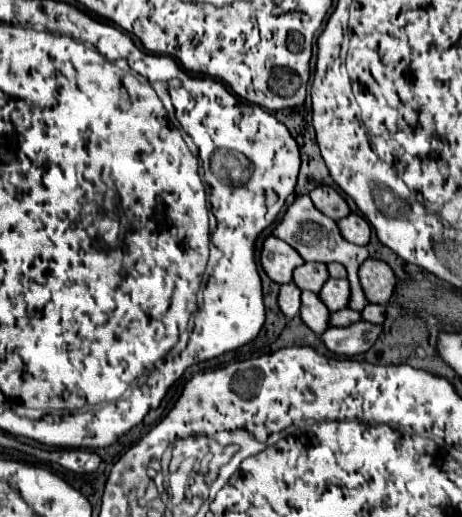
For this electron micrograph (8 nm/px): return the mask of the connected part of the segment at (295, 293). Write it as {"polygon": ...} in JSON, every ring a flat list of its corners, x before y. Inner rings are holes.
{"polygon":[[285,283,285,285,281,285,277,303,279,303,281,313,283,313,287,319,293,319,293,317,299,313,299,305,301,305,299,295,301,295,301,291,299,291,293,283]]}

